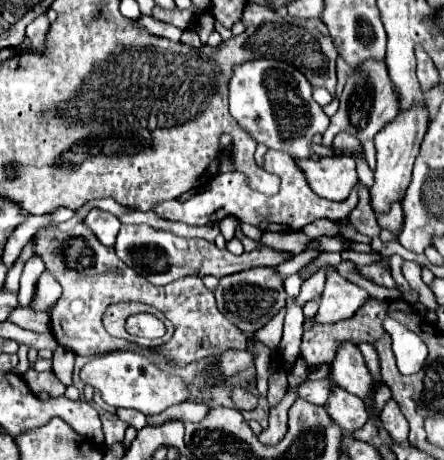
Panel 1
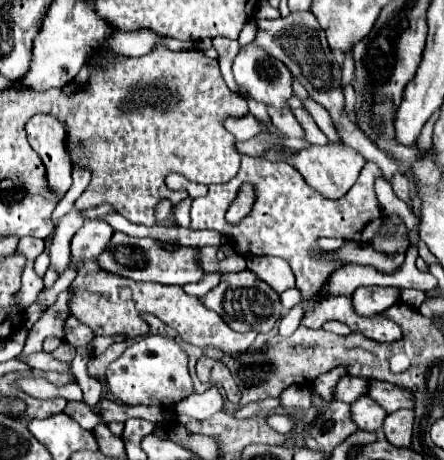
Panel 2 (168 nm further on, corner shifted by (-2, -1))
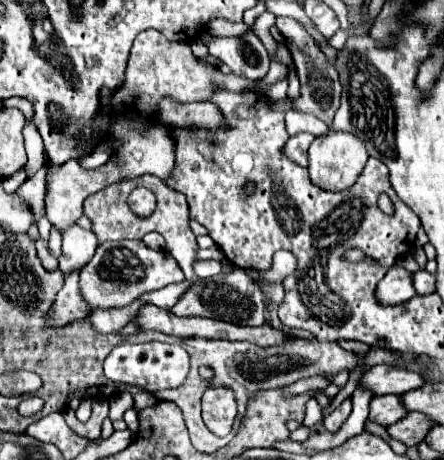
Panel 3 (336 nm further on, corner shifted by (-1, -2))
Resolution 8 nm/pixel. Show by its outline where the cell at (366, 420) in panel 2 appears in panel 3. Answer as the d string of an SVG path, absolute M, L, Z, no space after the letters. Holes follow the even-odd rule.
M374 396L370 402L370 422L378 422L382 426L390 426L396 420L402 420L406 416L406 408L400 400L400 396Z

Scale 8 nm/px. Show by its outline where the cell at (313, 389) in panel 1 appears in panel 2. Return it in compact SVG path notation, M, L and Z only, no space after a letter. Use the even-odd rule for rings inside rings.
M345 375L337 381L337 385L333 389L333 399L343 401L343 403L353 403L365 391L367 391L367 379L365 377Z

